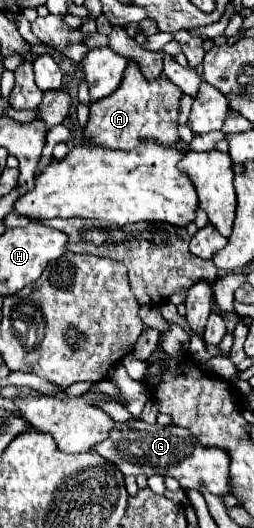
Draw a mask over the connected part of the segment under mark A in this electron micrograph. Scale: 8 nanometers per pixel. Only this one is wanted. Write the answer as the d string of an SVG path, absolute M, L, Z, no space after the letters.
M129 62L121 86L107 98L91 104L91 116L85 130L85 138L93 146L111 150L133 150L139 140L155 140L161 146L173 146L177 142L177 114L179 114L181 90L167 78L145 80L135 62Z

